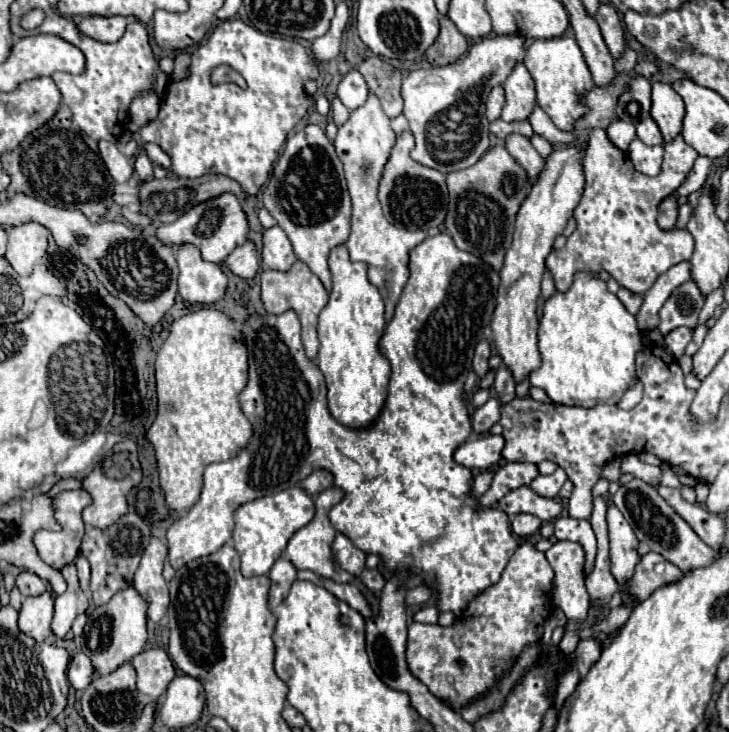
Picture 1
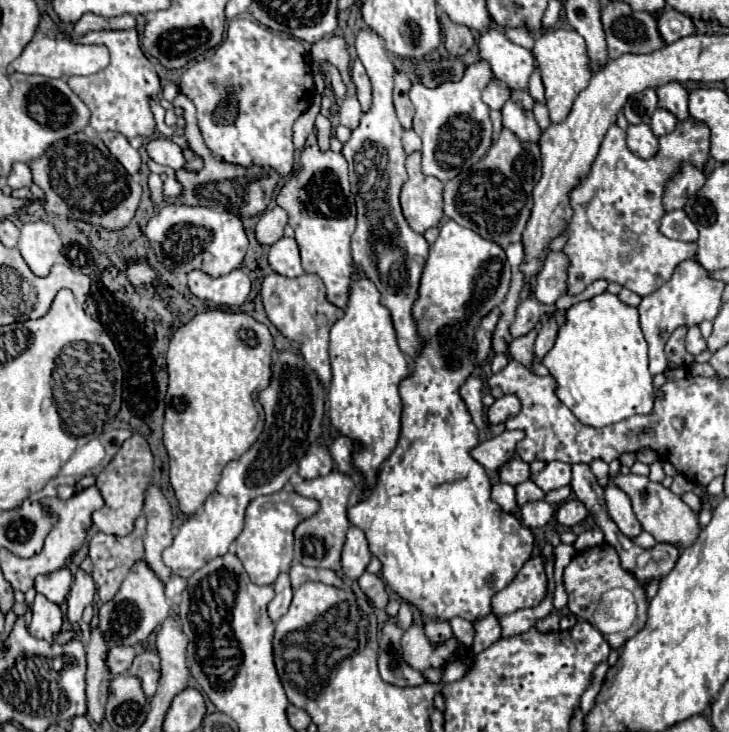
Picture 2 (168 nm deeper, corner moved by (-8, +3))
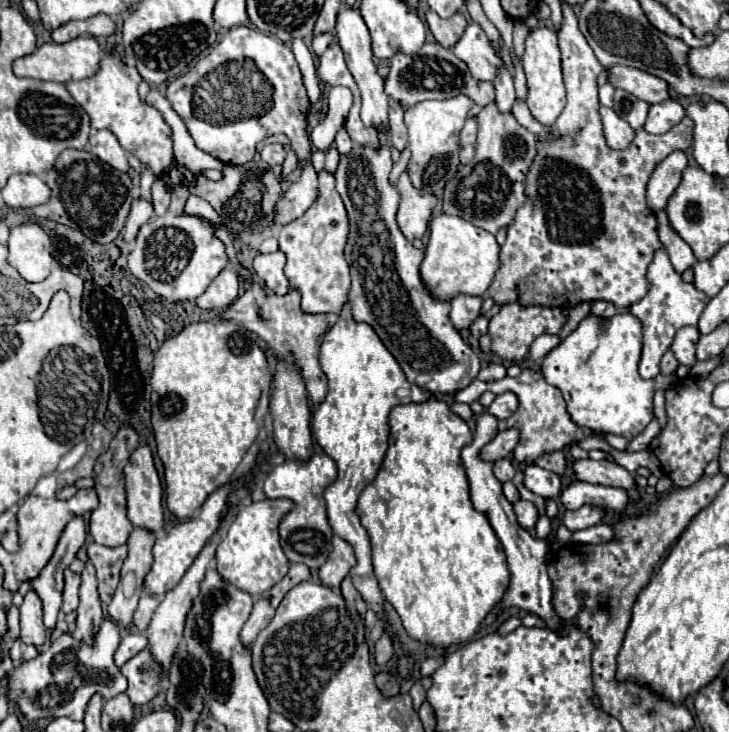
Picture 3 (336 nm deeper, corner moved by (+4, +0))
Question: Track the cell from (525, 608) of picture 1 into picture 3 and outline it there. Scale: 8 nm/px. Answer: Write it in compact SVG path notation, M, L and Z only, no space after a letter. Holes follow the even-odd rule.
M382 634L382 638L376 642L376 648L374 648L374 656L376 656L376 664L378 666L384 666L388 664L392 658L394 658L396 650L394 650L394 640L390 634Z

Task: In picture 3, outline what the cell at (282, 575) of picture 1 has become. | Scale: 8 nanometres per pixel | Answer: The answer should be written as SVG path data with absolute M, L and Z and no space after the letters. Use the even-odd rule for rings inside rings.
M264 594L264 596L260 596L260 598L258 598L258 602L254 604L252 614L250 614L250 618L246 620L246 624L244 624L242 632L240 632L242 642L244 642L246 646L250 646L250 644L256 640L258 632L260 632L260 630L264 630L264 628L270 624L272 616L274 616L274 608L272 608L272 604L270 604L268 596Z

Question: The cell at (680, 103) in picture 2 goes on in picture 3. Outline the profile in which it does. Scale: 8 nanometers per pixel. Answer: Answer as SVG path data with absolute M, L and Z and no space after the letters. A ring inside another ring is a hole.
M612 66L610 68L610 84L616 88L624 88L626 92L634 94L636 98L648 102L648 104L662 104L670 100L668 96L668 84L652 76L648 72L642 72L638 68L628 68L628 66Z

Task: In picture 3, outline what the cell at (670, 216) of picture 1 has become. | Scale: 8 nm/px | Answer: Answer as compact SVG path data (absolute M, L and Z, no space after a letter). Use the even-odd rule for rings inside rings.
M672 152L666 160L662 160L650 180L648 180L648 192L646 192L646 200L648 206L652 208L652 212L660 212L666 208L668 200L674 196L676 188L682 182L682 172L686 170L688 160L684 152Z

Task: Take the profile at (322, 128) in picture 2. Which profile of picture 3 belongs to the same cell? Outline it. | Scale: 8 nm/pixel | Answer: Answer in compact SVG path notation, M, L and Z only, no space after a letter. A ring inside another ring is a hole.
M306 162L302 166L302 176L282 194L282 198L274 206L276 226L284 226L302 216L310 208L314 198L316 198L316 170L312 162Z

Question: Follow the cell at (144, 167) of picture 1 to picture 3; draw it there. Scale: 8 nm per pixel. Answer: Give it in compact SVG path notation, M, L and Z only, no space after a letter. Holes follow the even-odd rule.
M134 198L130 216L128 216L128 222L126 222L126 228L124 228L124 230L126 230L126 232L124 232L126 242L134 242L140 226L146 224L152 216L154 216L152 204L150 204L148 200L144 200L144 198Z

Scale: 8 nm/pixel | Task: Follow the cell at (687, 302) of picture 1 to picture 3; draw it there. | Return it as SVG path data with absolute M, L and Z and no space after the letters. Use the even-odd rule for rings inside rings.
M668 350L668 352L662 356L660 372L662 372L664 376L668 376L668 374L674 374L674 370L676 370L676 368L678 368L678 360L676 360L674 352L672 352L672 350Z

